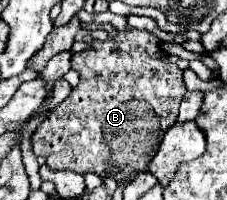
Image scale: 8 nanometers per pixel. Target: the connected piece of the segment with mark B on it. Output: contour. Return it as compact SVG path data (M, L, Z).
M128 26L126 30L118 30L116 36L108 36L106 40L92 40L88 44L88 48L84 52L78 52L72 56L72 70L78 72L80 76L80 84L70 92L70 96L50 114L50 118L46 118L38 130L34 132L32 136L32 150L38 154L38 156L44 156L46 158L46 164L54 170L76 170L78 174L86 174L86 172L94 172L98 176L112 176L114 180L130 180L132 176L136 176L136 172L142 172L146 170L148 166L148 160L152 160L152 156L156 154L156 148L160 146L160 140L164 136L164 132L176 122L176 116L178 116L178 106L186 94L186 86L184 86L183 72L175 64L167 64L162 61L162 54L164 50L158 45L157 37L148 32L147 30L138 30L131 26Z

